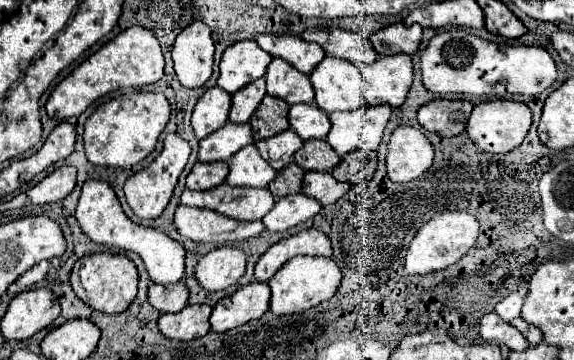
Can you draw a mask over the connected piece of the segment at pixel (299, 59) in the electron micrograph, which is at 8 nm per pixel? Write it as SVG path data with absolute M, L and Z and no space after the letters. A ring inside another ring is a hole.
M260 33L256 41L264 51L268 51L274 57L282 57L284 61L288 61L292 67L306 75L310 75L318 61L322 61L326 55L322 47L318 47L318 43L310 43L300 35Z

